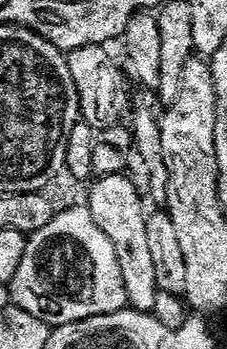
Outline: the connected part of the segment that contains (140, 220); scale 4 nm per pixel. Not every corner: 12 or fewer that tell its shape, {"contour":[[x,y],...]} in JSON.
{"contour":[[125,174],[90,191],[88,210],[118,254],[126,297],[153,312],[160,292],[147,209]]}

